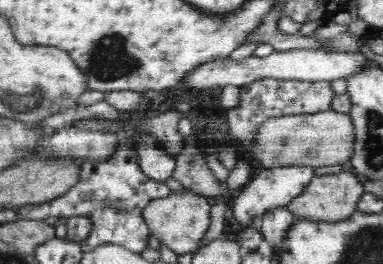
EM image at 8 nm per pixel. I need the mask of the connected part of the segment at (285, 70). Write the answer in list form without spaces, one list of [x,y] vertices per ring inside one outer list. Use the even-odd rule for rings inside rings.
[[[294,48],[283,52],[272,52],[266,57],[251,55],[242,61],[232,61],[231,58],[214,59],[200,67],[188,71],[182,77],[182,83],[190,89],[202,89],[204,87],[213,88],[214,85],[247,85],[264,79],[264,77],[274,77],[274,79],[296,79],[306,82],[326,81],[333,82],[336,79],[344,79],[346,75],[354,75],[362,65],[366,63],[363,51],[336,52],[322,50],[322,48],[299,49]]]

